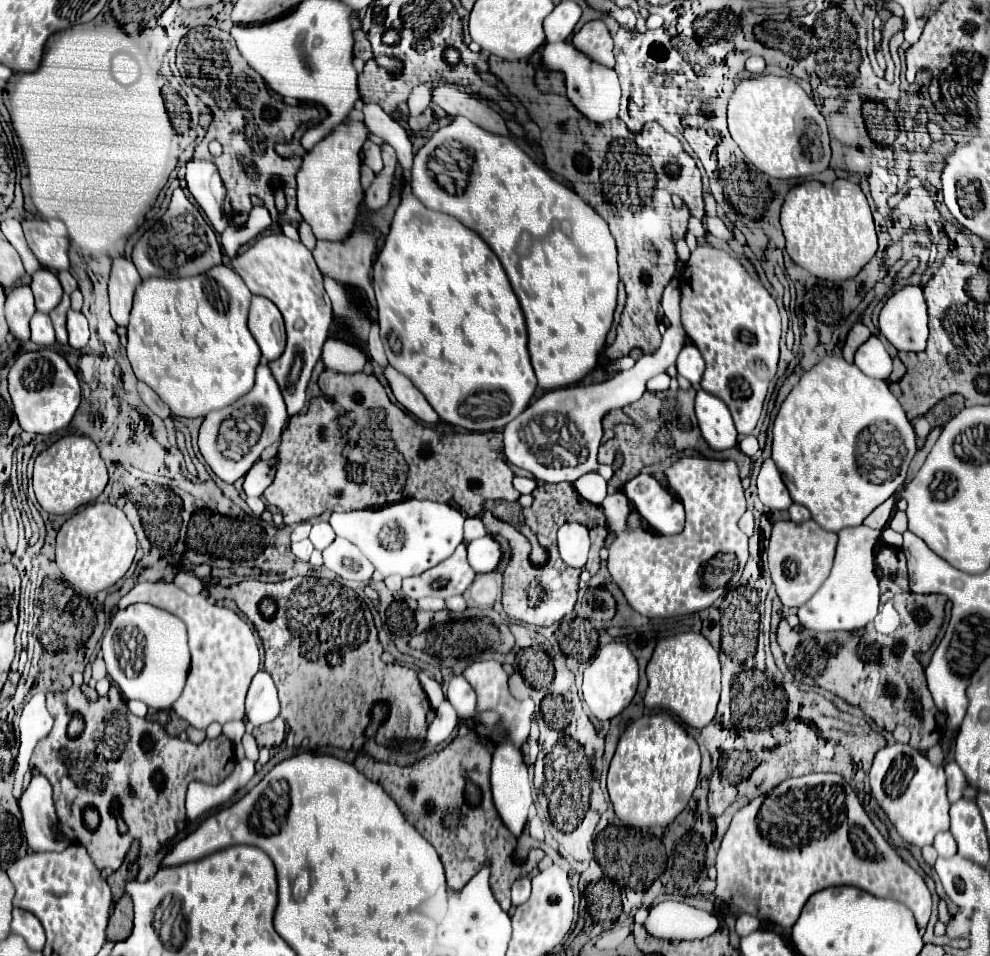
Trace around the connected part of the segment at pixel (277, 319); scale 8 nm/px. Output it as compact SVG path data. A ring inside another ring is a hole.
M253 296L249 310L249 330L261 348L265 362L277 360L285 350L285 326L277 306L263 298Z

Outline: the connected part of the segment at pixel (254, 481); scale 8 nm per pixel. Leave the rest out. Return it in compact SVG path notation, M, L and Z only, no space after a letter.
M275 458L253 464L253 468L247 472L247 476L243 480L243 490L247 496L263 496L265 488L273 482L275 464L277 464Z

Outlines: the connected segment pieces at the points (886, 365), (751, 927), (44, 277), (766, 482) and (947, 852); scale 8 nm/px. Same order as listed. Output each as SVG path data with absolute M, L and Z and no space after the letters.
M871 336L865 344L859 346L859 350L855 352L855 364L863 374L879 380L889 380L889 374L893 370L891 356L877 336Z
M748 914L736 918L735 931L739 937L747 936L759 929L759 919Z
M41 268L33 274L31 290L35 294L35 306L43 314L49 314L61 302L63 296L63 288L57 280L57 274L49 268Z
M765 460L761 472L757 476L757 488L761 502L771 510L787 510L793 500L789 496L787 486L781 480L781 474L773 460Z
M939 832L939 834L935 836L933 846L935 846L935 850L939 852L939 856L943 856L943 858L949 858L949 856L957 854L957 844L955 844L951 832Z

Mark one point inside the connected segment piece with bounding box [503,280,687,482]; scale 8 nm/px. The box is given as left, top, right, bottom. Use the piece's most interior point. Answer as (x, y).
(556, 439)

